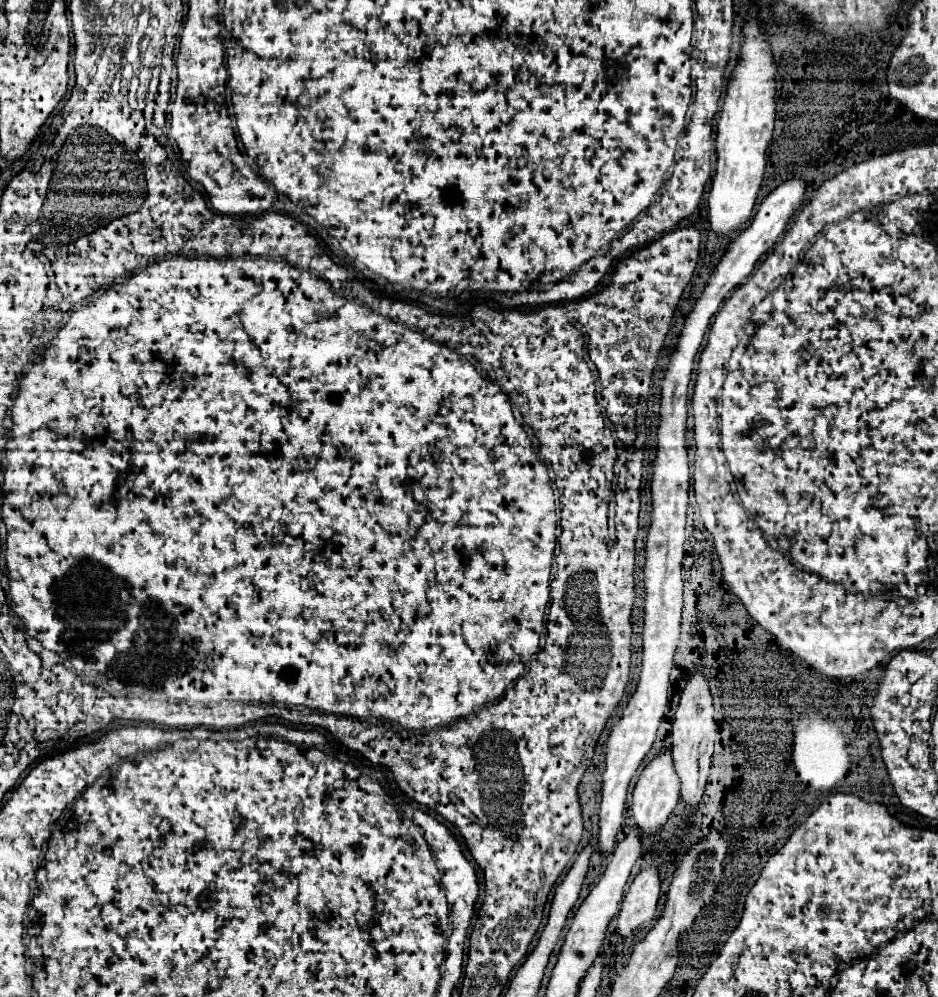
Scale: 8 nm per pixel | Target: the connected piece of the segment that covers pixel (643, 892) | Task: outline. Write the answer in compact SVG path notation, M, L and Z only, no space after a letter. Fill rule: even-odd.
M657 866L643 868L635 880L631 882L621 912L617 916L617 932L621 936L629 936L635 932L641 932L653 924L657 900L661 894L661 878Z

